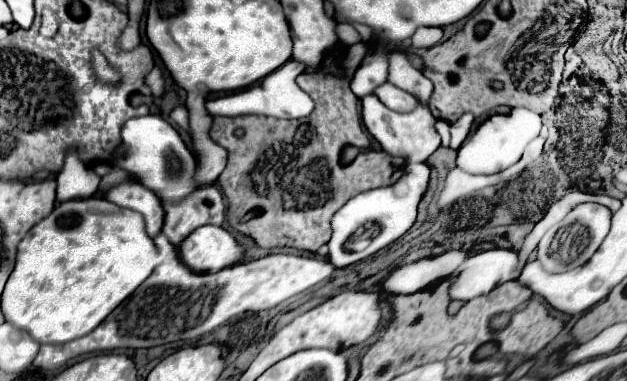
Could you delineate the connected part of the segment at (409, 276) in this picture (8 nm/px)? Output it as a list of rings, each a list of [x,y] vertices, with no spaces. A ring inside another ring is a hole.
[[[450,250],[440,256],[420,258],[416,262],[408,262],[388,274],[382,282],[380,292],[384,294],[414,294],[418,290],[428,288],[432,282],[440,278],[448,278],[464,260],[472,256],[470,250]]]

